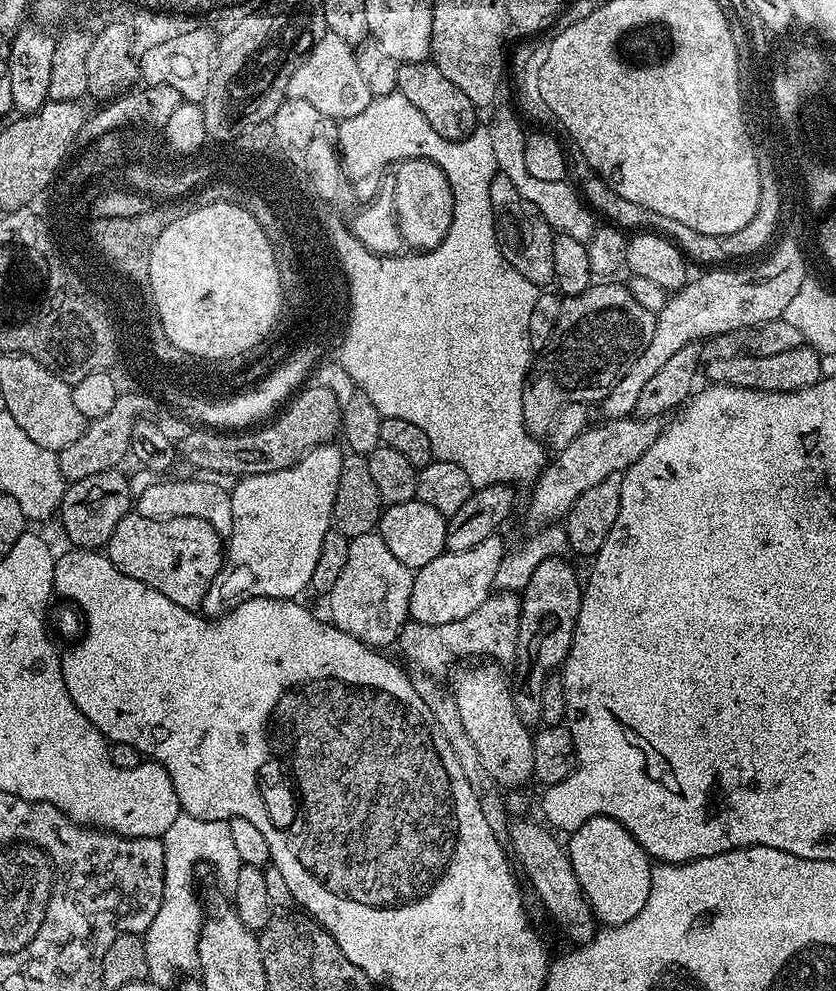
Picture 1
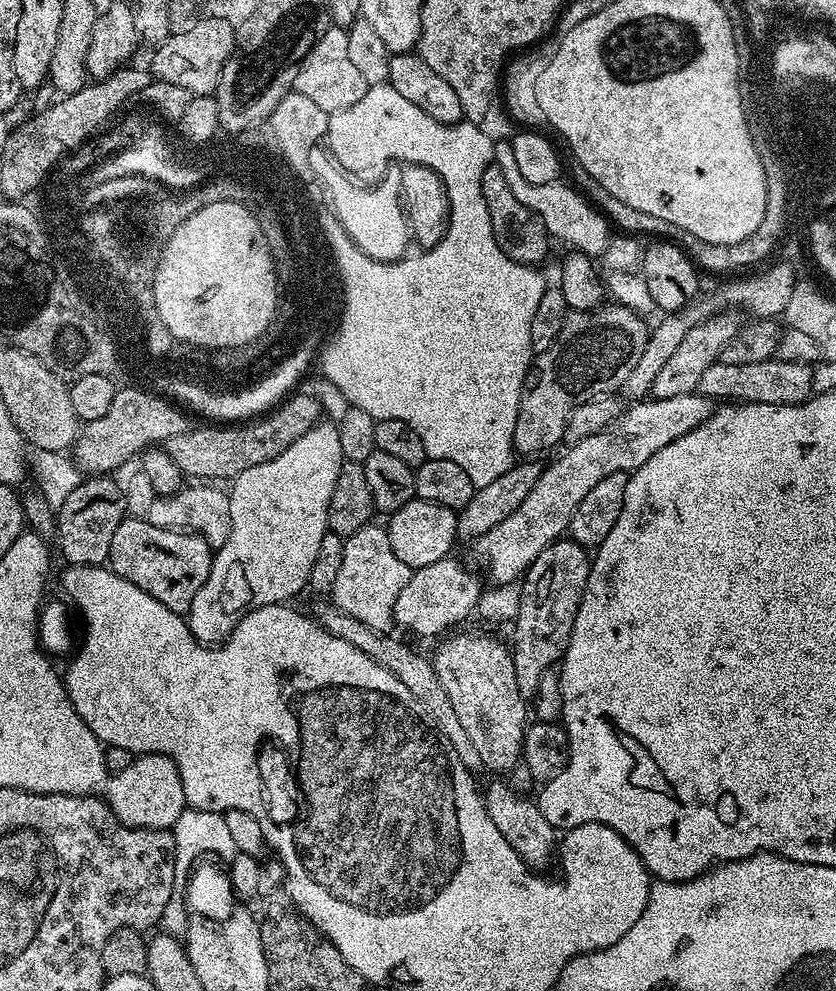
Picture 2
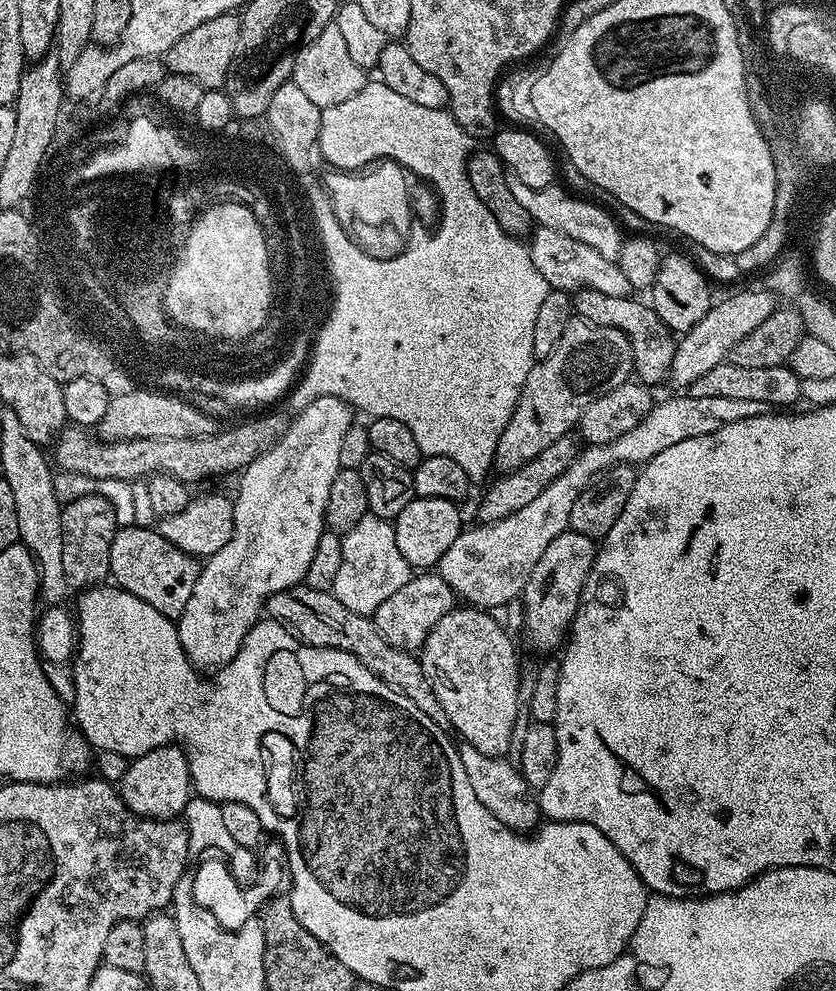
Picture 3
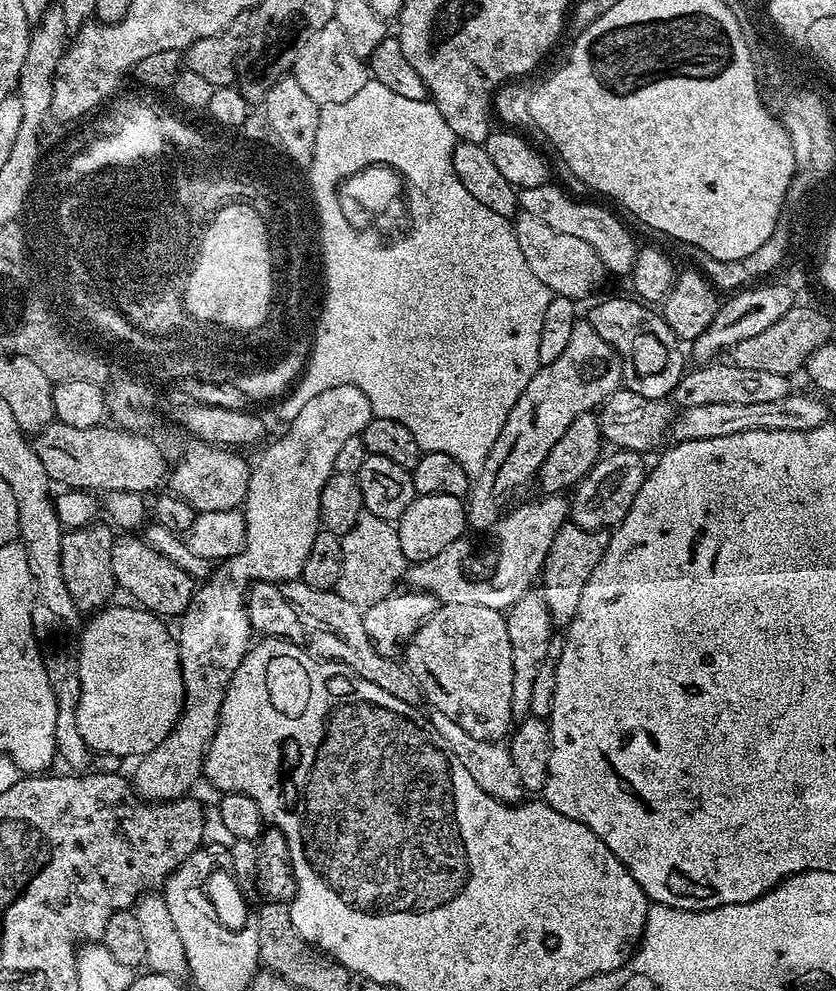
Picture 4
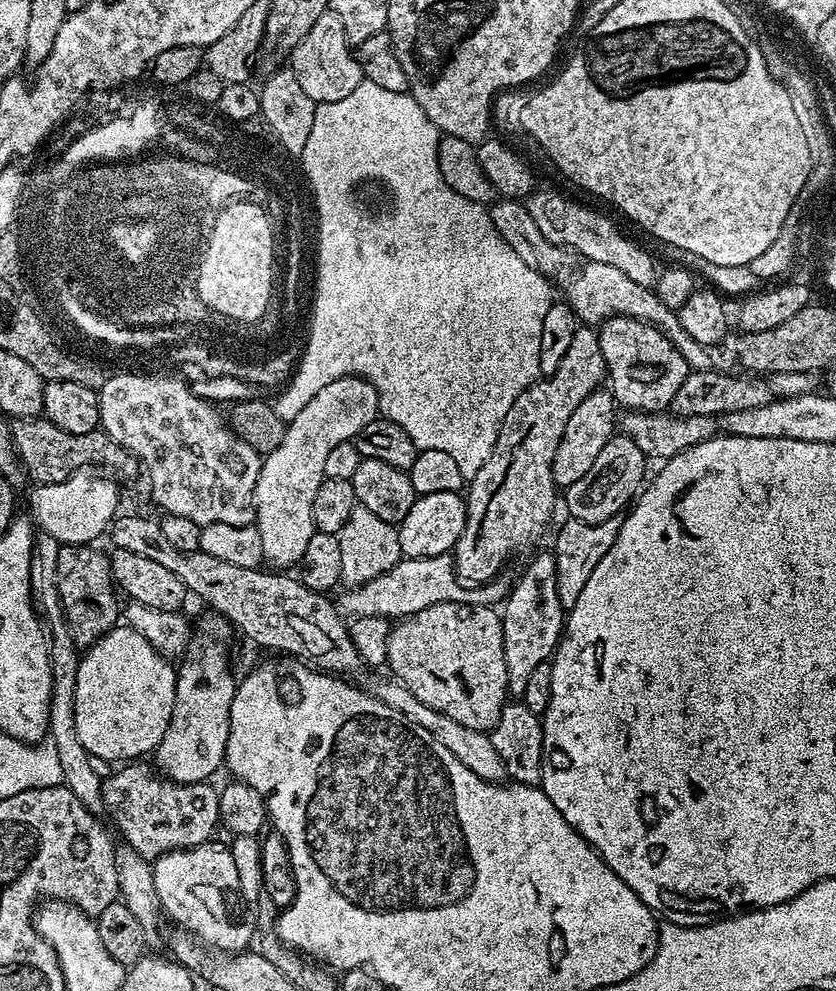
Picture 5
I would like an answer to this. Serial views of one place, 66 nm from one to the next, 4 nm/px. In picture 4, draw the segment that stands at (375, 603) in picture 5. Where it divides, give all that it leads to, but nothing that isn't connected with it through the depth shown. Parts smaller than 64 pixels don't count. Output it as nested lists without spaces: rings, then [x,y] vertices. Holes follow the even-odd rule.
[[[544,494],[539,497],[541,500],[532,500],[529,504],[520,504],[513,512],[505,511],[500,519],[496,521],[494,535],[496,535],[496,565],[492,568],[492,573],[485,580],[471,580],[468,572],[464,569],[464,559],[471,554],[472,548],[467,544],[467,539],[461,538],[450,542],[446,550],[441,550],[434,554],[434,558],[426,558],[421,564],[412,564],[406,573],[406,580],[415,591],[428,592],[435,596],[440,604],[457,604],[463,606],[472,603],[473,606],[490,606],[490,610],[504,612],[512,608],[522,594],[533,591],[538,577],[544,571],[546,554],[550,550],[550,542],[554,542],[554,534],[569,519],[570,504],[563,495]]]

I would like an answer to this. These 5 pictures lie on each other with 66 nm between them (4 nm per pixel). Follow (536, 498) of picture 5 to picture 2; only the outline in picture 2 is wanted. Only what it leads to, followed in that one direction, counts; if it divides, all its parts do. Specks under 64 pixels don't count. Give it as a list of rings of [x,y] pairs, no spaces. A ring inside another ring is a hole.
[[[615,302],[605,303],[590,312],[569,311],[562,330],[558,330],[558,338],[550,346],[550,350],[539,353],[533,359],[531,369],[524,379],[518,406],[518,422],[514,422],[512,439],[512,447],[517,453],[540,454],[536,452],[544,452],[556,443],[561,443],[568,419],[575,408],[582,406],[582,402],[590,402],[595,396],[616,394],[623,389],[626,378],[630,378],[630,370],[638,366],[638,358],[642,358],[642,350],[646,350],[648,345],[650,328],[644,322],[645,317],[639,312]]]

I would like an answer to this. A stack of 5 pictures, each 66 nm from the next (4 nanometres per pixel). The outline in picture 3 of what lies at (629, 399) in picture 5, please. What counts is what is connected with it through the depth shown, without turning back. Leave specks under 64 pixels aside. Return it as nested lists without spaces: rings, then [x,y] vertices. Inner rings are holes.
[[[582,288],[572,296],[572,306],[579,319],[588,320],[598,326],[617,328],[627,334],[628,341],[632,344],[634,376],[639,383],[645,386],[665,383],[674,362],[677,337],[660,321],[658,314],[650,306],[640,309],[631,302],[629,297],[614,298],[588,288]]]

